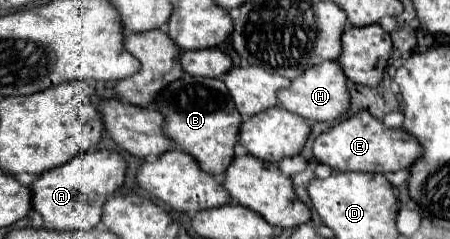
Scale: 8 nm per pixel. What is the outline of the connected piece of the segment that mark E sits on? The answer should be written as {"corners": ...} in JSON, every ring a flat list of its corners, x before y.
{"corners":[[359,111,345,121,337,123,329,131,317,135,313,141,313,157,329,165,333,171,363,171,363,173,387,173,407,169,417,161,421,153,419,143,401,129,389,129,367,111]]}

